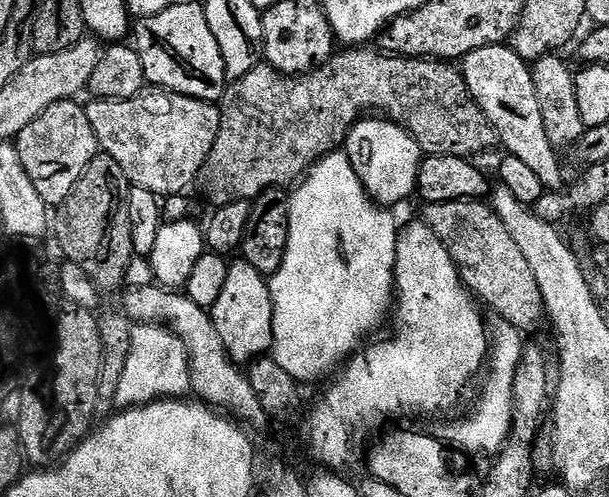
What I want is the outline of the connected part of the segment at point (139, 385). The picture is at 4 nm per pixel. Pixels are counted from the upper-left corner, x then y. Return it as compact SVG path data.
M134 324L131 328L131 347L127 364L120 378L115 400L122 408L144 406L164 398L182 398L182 392L190 384L190 361L184 340L164 326Z

